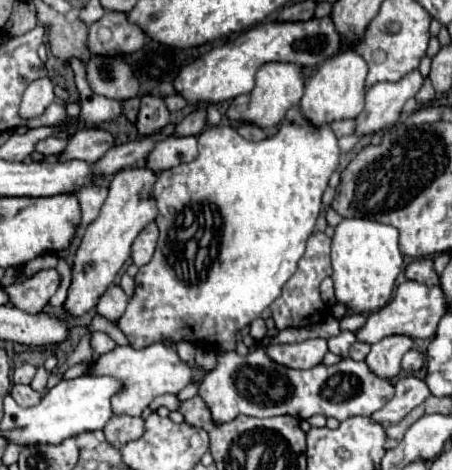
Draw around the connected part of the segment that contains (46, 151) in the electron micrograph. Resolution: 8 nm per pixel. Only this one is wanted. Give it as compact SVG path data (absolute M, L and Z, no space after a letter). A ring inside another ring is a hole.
M47 137L45 141L37 143L37 151L43 153L43 155L53 155L53 153L61 153L65 149L65 145L69 143L69 137L67 139L55 139L55 137Z

